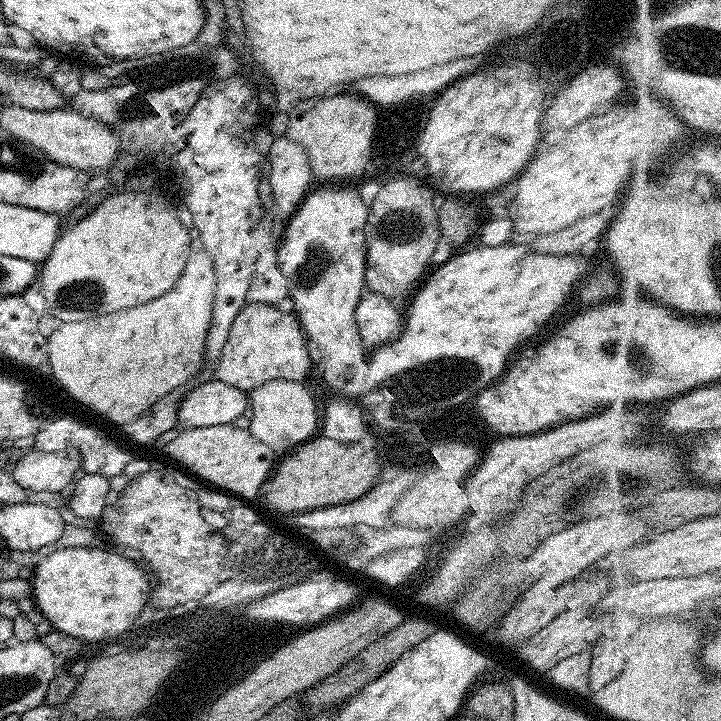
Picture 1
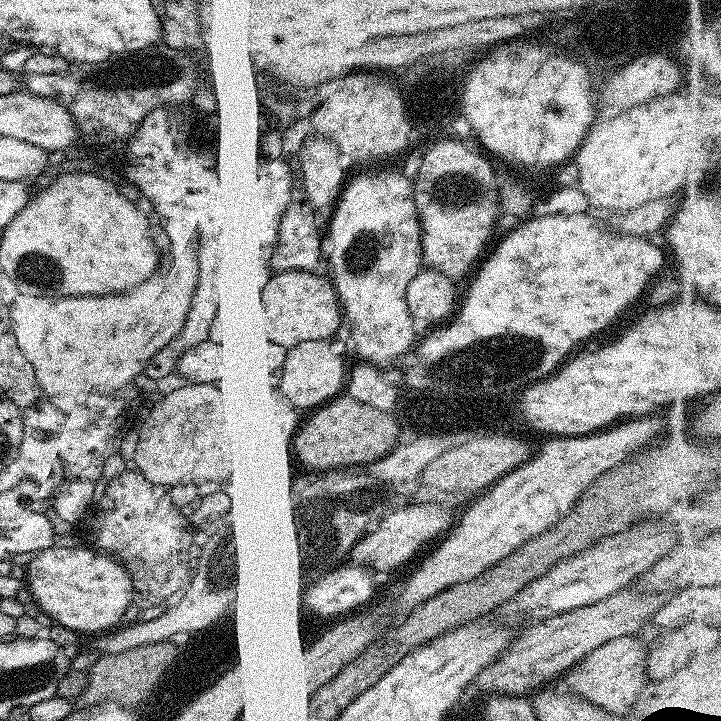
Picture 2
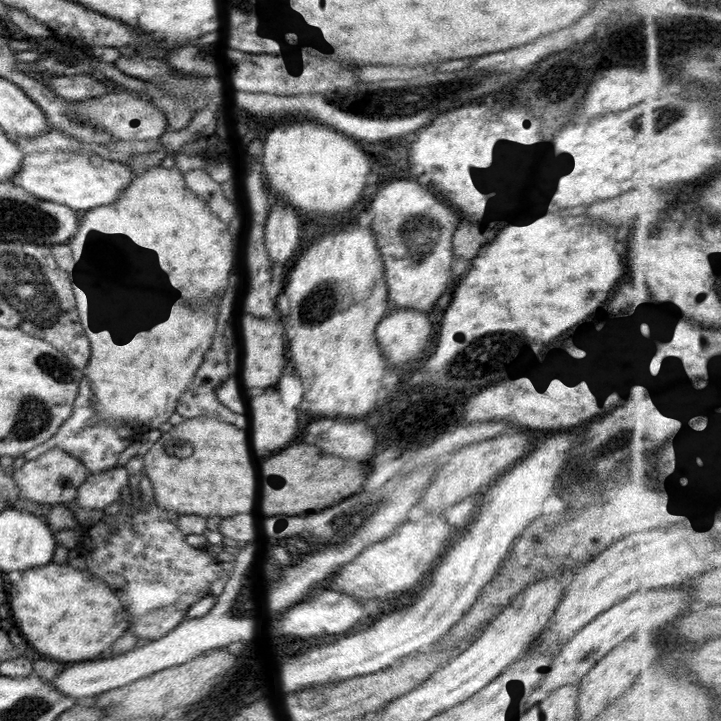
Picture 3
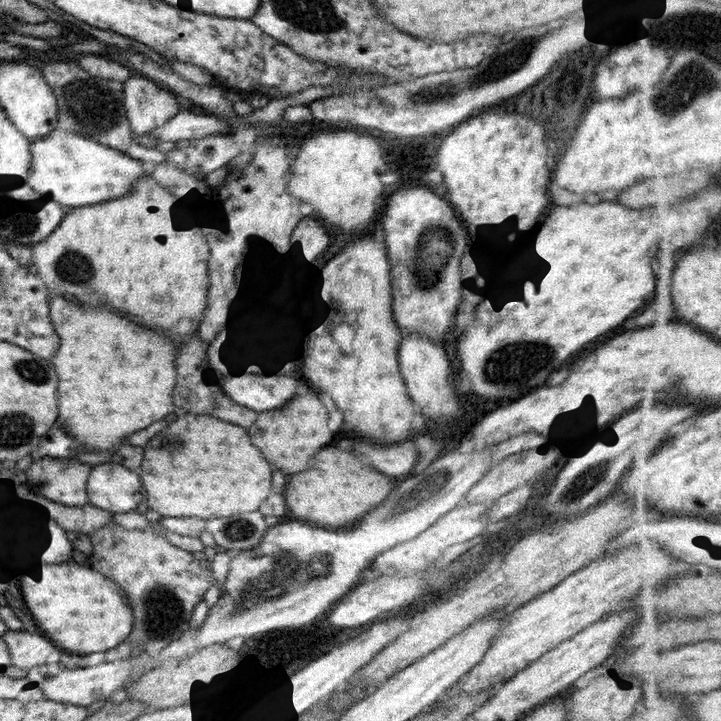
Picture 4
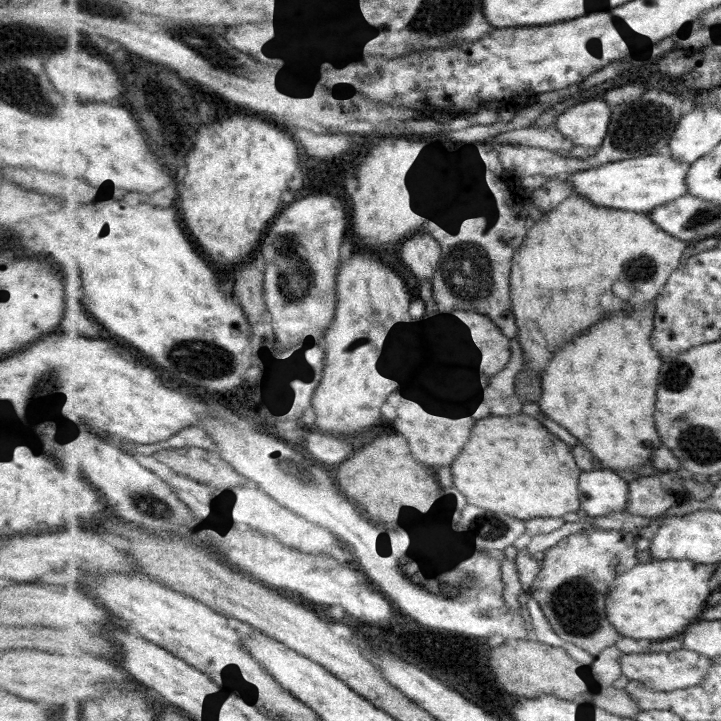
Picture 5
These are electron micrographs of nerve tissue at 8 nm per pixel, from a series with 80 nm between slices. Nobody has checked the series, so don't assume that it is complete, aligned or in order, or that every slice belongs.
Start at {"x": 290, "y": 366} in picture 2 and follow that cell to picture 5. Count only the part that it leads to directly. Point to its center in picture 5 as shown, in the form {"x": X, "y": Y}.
{"x": 436, "y": 431}

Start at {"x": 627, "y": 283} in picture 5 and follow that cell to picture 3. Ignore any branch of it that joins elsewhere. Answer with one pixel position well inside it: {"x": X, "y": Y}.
{"x": 160, "y": 236}

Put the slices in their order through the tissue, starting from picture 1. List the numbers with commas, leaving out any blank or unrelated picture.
1, 2, 3, 4, 5

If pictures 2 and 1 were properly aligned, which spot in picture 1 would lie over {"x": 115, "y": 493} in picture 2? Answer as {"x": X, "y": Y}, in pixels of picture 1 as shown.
{"x": 137, "y": 492}

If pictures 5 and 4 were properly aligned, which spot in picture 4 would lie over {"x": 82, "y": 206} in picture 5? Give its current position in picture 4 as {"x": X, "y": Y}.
{"x": 650, "y": 201}

